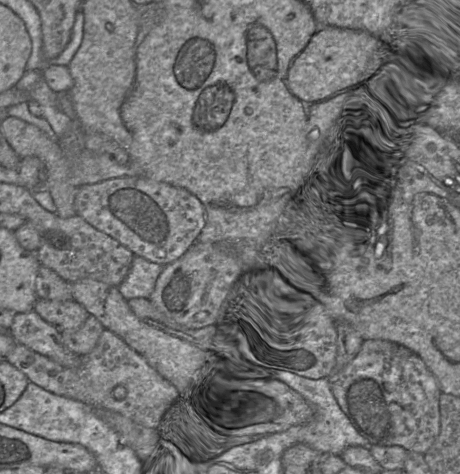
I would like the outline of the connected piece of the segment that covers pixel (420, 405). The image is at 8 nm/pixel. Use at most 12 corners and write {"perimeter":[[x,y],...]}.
{"perimeter":[[363,340],[328,379],[371,445],[424,454],[442,392],[411,350]]}

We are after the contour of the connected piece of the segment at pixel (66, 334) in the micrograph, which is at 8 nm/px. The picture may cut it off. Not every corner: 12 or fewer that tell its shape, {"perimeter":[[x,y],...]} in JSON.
{"perimeter":[[90,314],[79,329],[64,331],[69,351],[84,357],[104,329]]}

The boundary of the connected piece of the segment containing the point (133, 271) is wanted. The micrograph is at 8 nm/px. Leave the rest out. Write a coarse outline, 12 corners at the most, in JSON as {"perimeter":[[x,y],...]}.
{"perimeter":[[134,256],[118,290],[149,300],[163,267]]}

